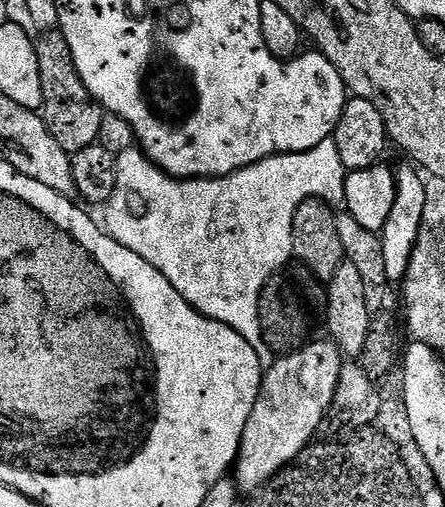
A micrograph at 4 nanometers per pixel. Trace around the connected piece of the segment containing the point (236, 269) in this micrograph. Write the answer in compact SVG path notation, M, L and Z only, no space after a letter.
M334 138L321 141L321 145L301 153L270 155L268 159L243 167L240 171L232 173L232 175L222 175L216 179L176 179L175 176L169 175L166 171L155 166L143 154L142 150L134 150L118 152L115 161L117 185L113 189L113 197L110 203L106 204L105 207L105 211L107 211L107 223L105 222L107 234L111 235L121 245L125 245L125 249L133 249L133 253L137 253L137 257L145 257L145 261L149 261L149 265L153 265L153 269L161 272L169 281L169 285L173 285L173 289L177 289L177 293L181 293L181 297L185 297L185 301L189 301L189 305L194 311L201 312L205 317L209 317L213 321L221 321L225 325L229 325L229 329L241 333L241 337L245 337L245 341L249 341L249 345L253 345L253 349L259 356L266 356L269 348L261 333L259 295L263 292L263 286L271 279L276 278L282 272L279 270L287 262L292 262L295 253L293 249L293 213L297 213L297 209L307 199L331 201L334 195L339 197L343 194L345 169L341 165L341 153L337 153Z

